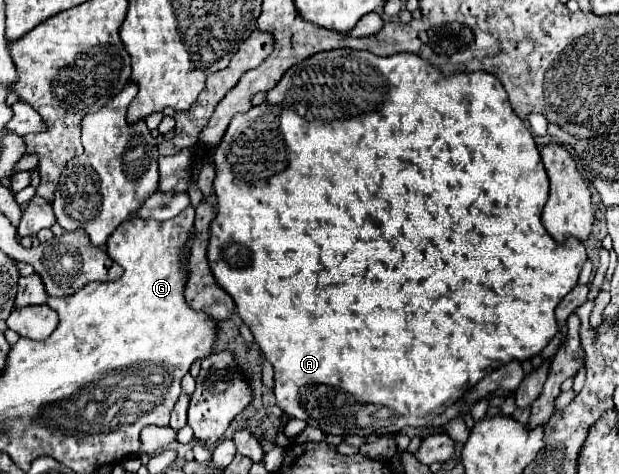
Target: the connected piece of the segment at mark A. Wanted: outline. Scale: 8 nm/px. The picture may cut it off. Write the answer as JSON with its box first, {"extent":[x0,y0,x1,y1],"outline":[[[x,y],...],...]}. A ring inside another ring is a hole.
{"extent":[207,49,587,437],"outline":[[[331,49],[331,51],[321,51],[317,55],[311,55],[309,59],[293,65],[289,71],[285,71],[285,75],[281,77],[281,83],[277,83],[277,87],[273,87],[267,97],[265,103],[251,107],[245,113],[237,113],[221,143],[217,145],[215,153],[213,153],[213,163],[215,163],[215,179],[213,179],[213,191],[217,195],[217,215],[211,223],[211,237],[209,237],[209,245],[207,245],[207,261],[211,267],[211,273],[215,277],[215,281],[221,285],[221,289],[225,289],[239,311],[239,317],[243,319],[243,323],[251,329],[255,341],[259,343],[265,359],[273,365],[275,377],[273,377],[273,393],[277,397],[277,405],[281,407],[283,413],[287,413],[293,419],[303,419],[307,421],[307,425],[317,427],[325,433],[333,433],[333,435],[359,435],[359,437],[369,437],[369,435],[387,435],[387,433],[397,433],[403,427],[423,427],[427,415],[431,413],[441,413],[445,409],[445,405],[451,405],[455,401],[461,399],[461,395],[471,389],[477,381],[481,381],[487,375],[487,369],[497,369],[505,363],[509,363],[511,359],[529,359],[533,353],[537,355],[547,343],[549,339],[557,333],[557,323],[555,323],[555,307],[559,305],[559,301],[577,285],[579,273],[583,263],[587,261],[587,251],[583,247],[583,243],[579,243],[577,239],[569,239],[569,243],[557,243],[547,229],[541,223],[541,213],[543,207],[549,199],[549,179],[539,155],[539,149],[533,141],[531,131],[525,127],[525,123],[513,113],[511,103],[507,99],[507,91],[501,85],[501,81],[487,73],[487,71],[473,71],[473,73],[455,73],[455,75],[443,75],[439,67],[431,65],[429,61],[425,61],[421,55],[417,53],[397,53],[391,57],[379,57],[373,55],[369,51],[357,51],[357,49]],[[273,119],[279,121],[279,133],[281,139],[285,143],[287,149],[277,149],[277,135],[273,135]]]}

